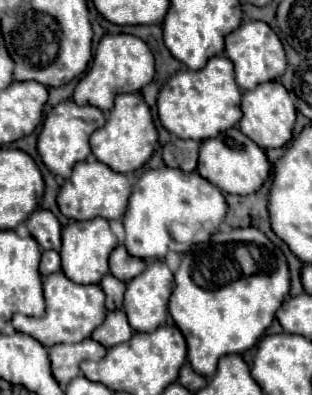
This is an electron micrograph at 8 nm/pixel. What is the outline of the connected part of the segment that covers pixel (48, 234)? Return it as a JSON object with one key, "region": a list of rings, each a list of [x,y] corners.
{"region":[[[38,208],[26,220],[26,226],[28,226],[30,234],[36,238],[36,242],[40,244],[40,248],[60,250],[60,222],[50,210]]]}

